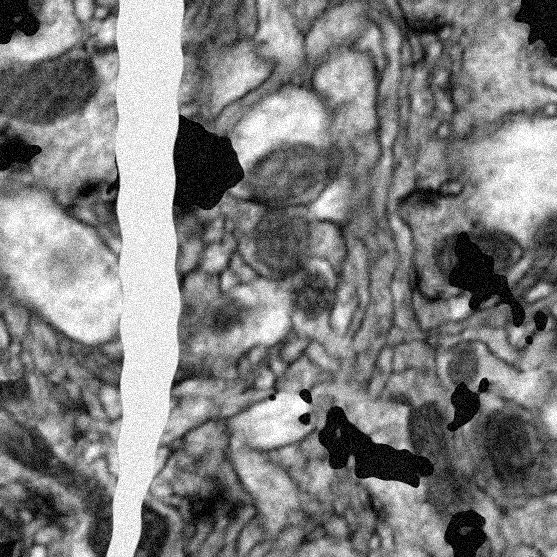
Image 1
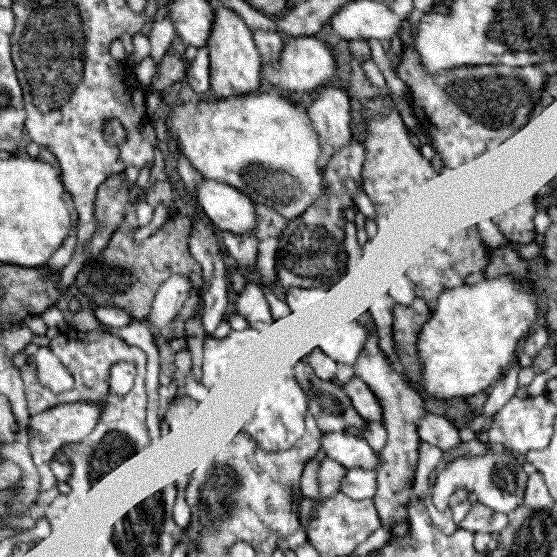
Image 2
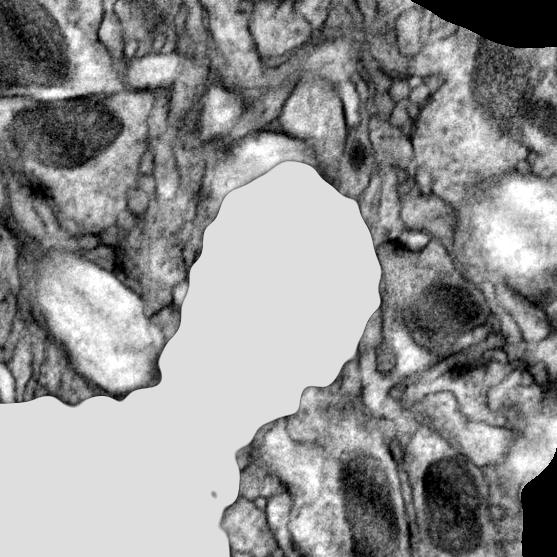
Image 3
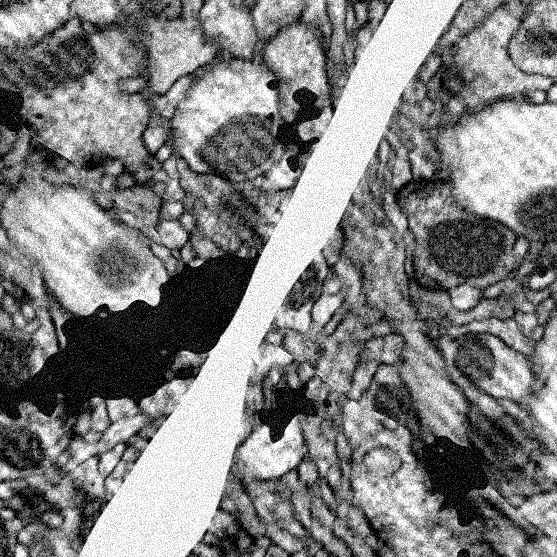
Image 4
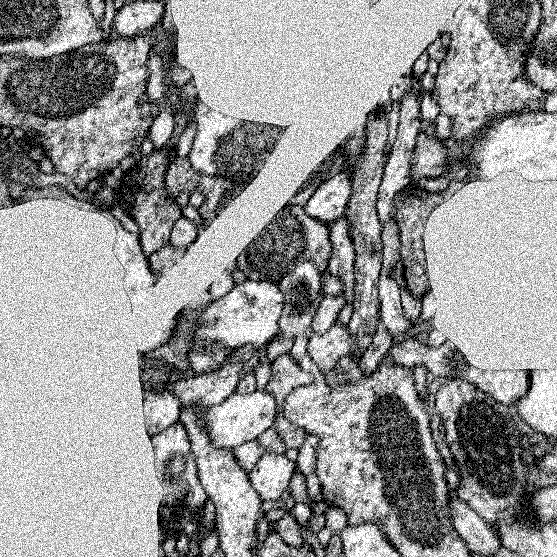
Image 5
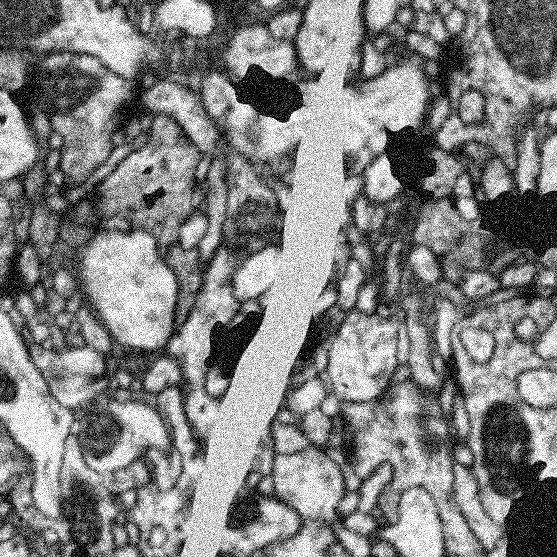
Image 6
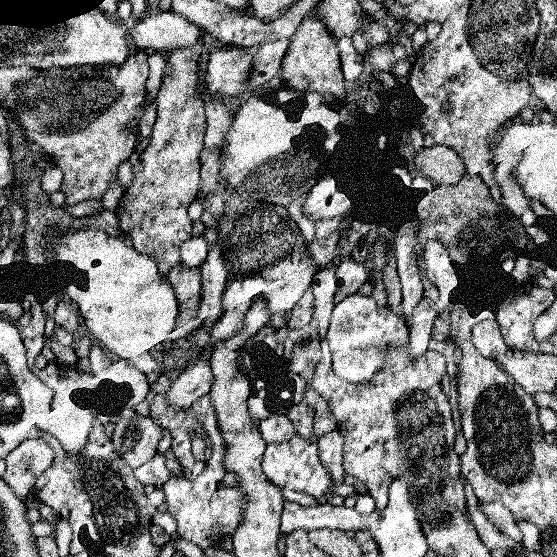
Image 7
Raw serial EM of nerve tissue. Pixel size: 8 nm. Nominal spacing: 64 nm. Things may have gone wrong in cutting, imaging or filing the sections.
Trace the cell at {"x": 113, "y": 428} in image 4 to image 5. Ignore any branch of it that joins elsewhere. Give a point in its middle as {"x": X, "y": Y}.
{"x": 157, "y": 412}

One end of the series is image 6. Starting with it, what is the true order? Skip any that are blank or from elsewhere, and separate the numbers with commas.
6, 2, 7, 3, 5, 1, 4

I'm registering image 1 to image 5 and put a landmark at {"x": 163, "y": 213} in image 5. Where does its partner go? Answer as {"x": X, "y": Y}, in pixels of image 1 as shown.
{"x": 199, "y": 234}

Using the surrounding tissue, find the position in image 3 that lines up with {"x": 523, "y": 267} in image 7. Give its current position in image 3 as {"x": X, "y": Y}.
{"x": 481, "y": 340}

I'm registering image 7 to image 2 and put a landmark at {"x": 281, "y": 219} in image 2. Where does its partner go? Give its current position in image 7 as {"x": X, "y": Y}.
{"x": 288, "y": 202}

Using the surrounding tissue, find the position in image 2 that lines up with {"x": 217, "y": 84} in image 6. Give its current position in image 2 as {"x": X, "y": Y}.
{"x": 331, "y": 92}

